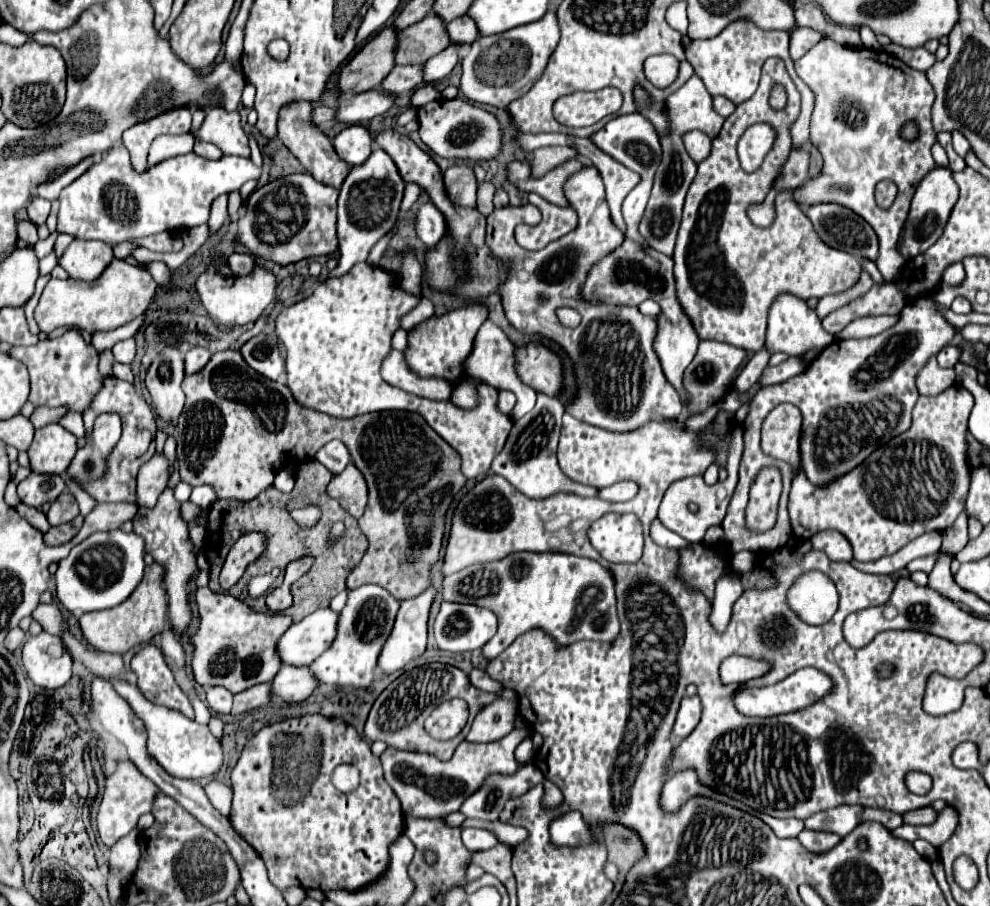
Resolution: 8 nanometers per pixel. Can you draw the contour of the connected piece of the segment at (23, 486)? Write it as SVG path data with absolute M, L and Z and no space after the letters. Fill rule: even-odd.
M31 472L19 486L17 494L23 504L41 508L45 502L55 502L57 496L67 488L63 476L57 474L37 474Z

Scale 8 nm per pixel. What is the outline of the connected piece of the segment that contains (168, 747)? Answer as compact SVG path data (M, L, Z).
M111 680L113 688L117 690L117 694L121 694L129 706L133 708L133 712L137 712L137 716L145 722L145 728L149 732L147 738L147 750L149 754L167 770L167 774L175 776L175 778L207 778L211 774L217 774L219 768L223 766L223 748L221 748L221 740L215 738L207 726L197 724L195 720L183 716L177 710L169 710L165 706L157 706L153 702L149 702L137 686L127 684L125 680Z

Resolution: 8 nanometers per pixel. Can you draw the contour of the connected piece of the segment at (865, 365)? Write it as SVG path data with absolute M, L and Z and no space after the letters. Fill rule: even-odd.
M921 296L921 298L913 300L909 306L905 306L903 314L899 316L899 322L895 326L891 326L889 330L885 330L877 336L871 336L871 338L861 338L861 340L835 340L831 346L821 350L819 356L815 360L811 360L809 366L801 374L797 374L781 384L763 386L751 400L749 412L743 420L745 450L743 450L741 464L739 464L739 482L733 492L731 504L727 508L727 516L721 524L725 530L725 540L729 542L731 550L733 552L741 552L741 550L771 552L771 550L781 548L791 538L791 526L789 526L789 514L787 514L787 494L789 494L793 476L791 476L787 462L777 462L777 460L765 458L765 454L761 454L759 434L761 434L761 422L763 422L765 414L769 414L781 402L791 402L801 410L801 414L803 414L803 430L801 430L803 470L805 470L807 478L817 486L831 482L831 478L837 478L837 476L845 474L847 470L853 470L853 466L859 466L877 446L883 446L885 442L889 442L889 438L895 438L897 434L905 432L911 426L911 410L919 398L915 378L917 378L919 370L927 364L927 360L931 356L937 356L937 352L941 348L945 348L955 338L955 334L957 334L957 328L947 322L947 318L941 312L941 306L931 296ZM763 468L777 468L781 472L783 492L781 492L781 500L779 500L779 512L777 512L775 526L765 532L753 532L747 526L745 508L749 502L751 482L757 478L757 474Z

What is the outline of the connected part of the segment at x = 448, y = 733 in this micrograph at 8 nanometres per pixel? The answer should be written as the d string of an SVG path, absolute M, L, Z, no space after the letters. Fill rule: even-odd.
M447 700L439 704L427 718L427 734L435 740L457 736L467 724L467 706L463 700Z

